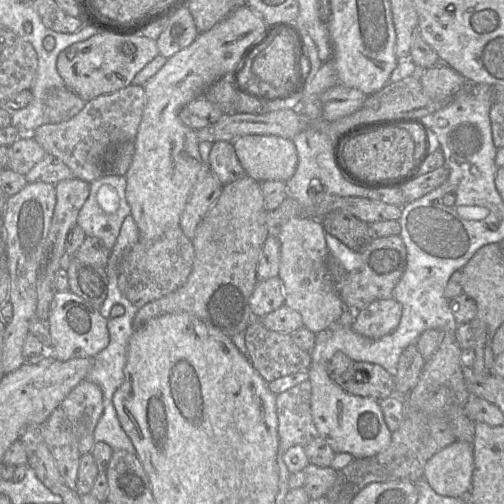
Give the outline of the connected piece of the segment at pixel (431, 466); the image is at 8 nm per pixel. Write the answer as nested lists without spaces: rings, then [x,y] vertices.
[[[454,441],[427,461],[423,478],[441,496],[466,497],[473,469],[472,442]]]

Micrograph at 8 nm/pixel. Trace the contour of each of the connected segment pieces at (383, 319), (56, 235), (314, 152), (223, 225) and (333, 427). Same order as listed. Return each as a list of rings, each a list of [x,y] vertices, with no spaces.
[[[394,298],[376,300],[354,312],[352,330],[362,336],[378,339],[396,329],[401,318],[401,305]]]
[[[72,178],[60,181],[55,185],[56,204],[53,217],[45,241],[42,258],[37,270],[36,292],[37,292],[37,309],[36,315],[44,324],[48,323],[51,304],[56,288],[55,276],[60,268],[60,259],[65,253],[65,241],[69,231],[77,225],[78,214],[90,194],[90,184],[83,180]]]
[[[308,128],[297,134],[292,142],[297,151],[298,163],[294,175],[285,182],[287,197],[297,201],[310,200],[310,195],[315,193],[342,197],[368,197],[370,190],[376,190],[353,182],[344,174],[335,158],[332,140],[326,134]]]
[[[248,175],[223,186],[222,193],[199,223],[192,239],[194,261],[186,283],[138,309],[134,330],[152,318],[188,313],[207,326],[232,338],[253,320],[249,300],[257,284],[257,265],[269,231],[261,183]]]
[[[312,361],[308,370],[309,381],[312,387],[311,414],[319,437],[326,441],[335,454],[348,453],[354,458],[366,458],[383,451],[390,443],[392,432],[388,429],[384,421],[379,400],[346,393],[329,375],[327,363],[324,361]]]

